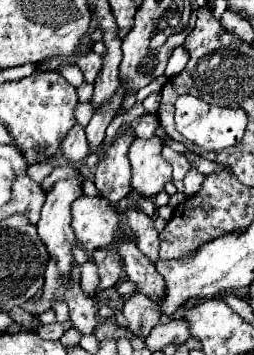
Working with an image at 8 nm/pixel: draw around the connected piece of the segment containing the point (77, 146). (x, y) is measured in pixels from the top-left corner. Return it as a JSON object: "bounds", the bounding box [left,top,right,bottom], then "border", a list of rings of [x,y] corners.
{"bounds":[61,125,89,163],"border":[[[75,125],[67,133],[65,141],[61,143],[61,155],[71,163],[79,163],[87,153],[89,153],[89,147],[85,139],[85,129],[81,125]]]}

